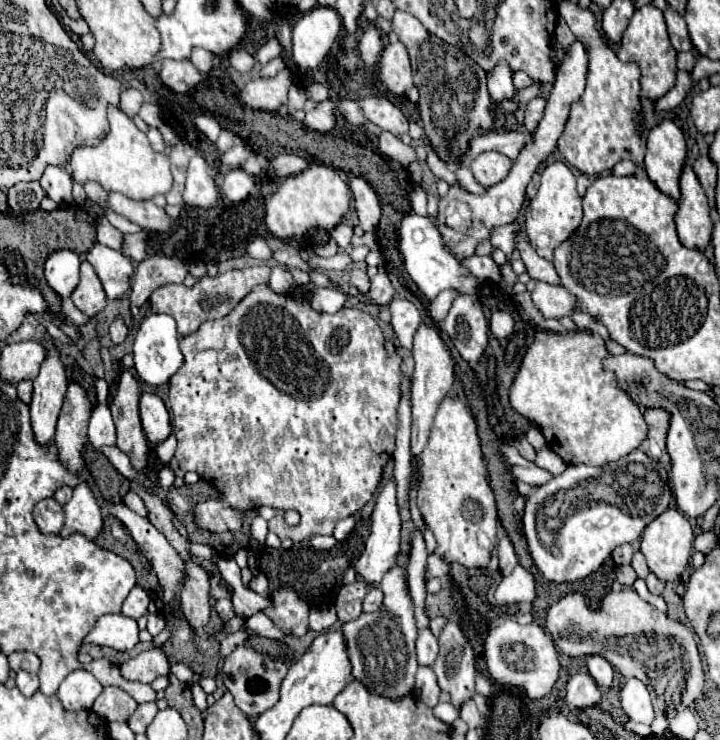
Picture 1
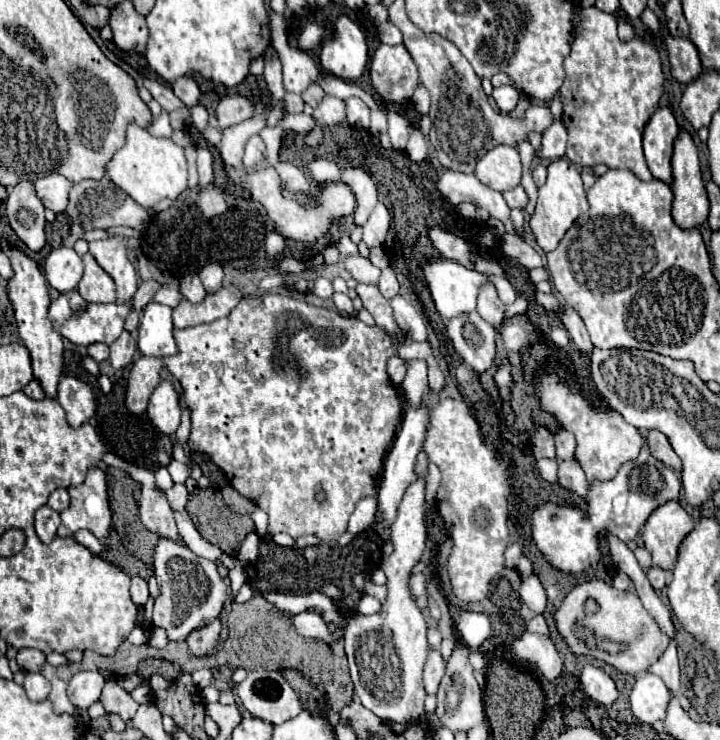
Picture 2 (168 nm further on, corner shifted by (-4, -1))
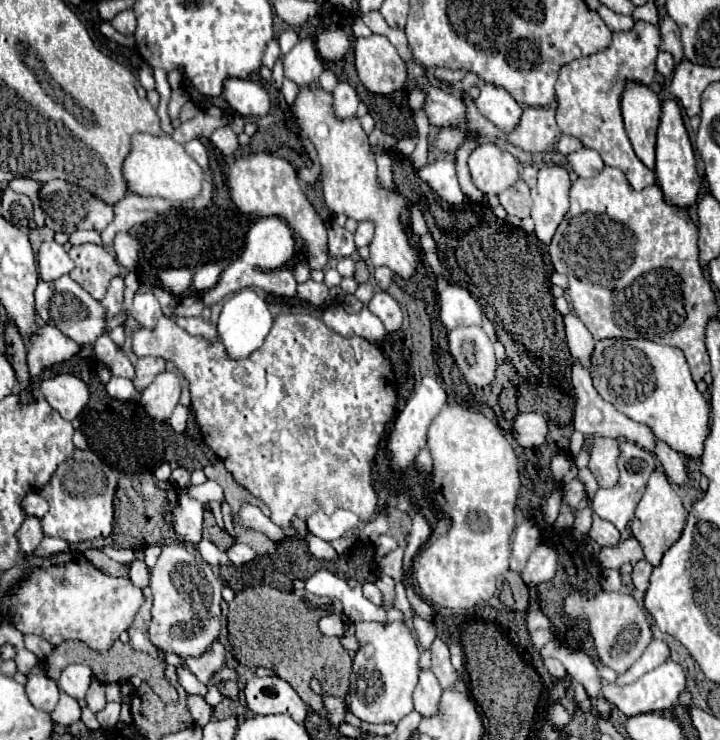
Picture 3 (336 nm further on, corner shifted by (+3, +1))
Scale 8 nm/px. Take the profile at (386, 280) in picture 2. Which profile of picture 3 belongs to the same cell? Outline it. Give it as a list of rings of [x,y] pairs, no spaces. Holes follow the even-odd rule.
[[[382,266],[382,268],[376,268],[376,272],[374,272],[374,280],[376,280],[376,286],[380,288],[380,290],[388,290],[390,288],[390,282],[392,282],[392,270],[390,268],[386,268],[386,266]]]

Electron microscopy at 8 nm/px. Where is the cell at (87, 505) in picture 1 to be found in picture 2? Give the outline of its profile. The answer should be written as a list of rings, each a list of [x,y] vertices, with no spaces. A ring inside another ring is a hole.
[[[91,468],[85,482],[69,488],[69,494],[71,506],[61,512],[57,536],[73,536],[77,530],[87,528],[93,536],[105,538],[111,528],[105,472],[101,468]]]

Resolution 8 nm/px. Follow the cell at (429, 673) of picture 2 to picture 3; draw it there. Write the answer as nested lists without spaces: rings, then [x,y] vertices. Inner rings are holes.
[[[420,672],[418,686],[414,690],[414,708],[422,718],[432,718],[440,712],[442,688],[432,672]]]

